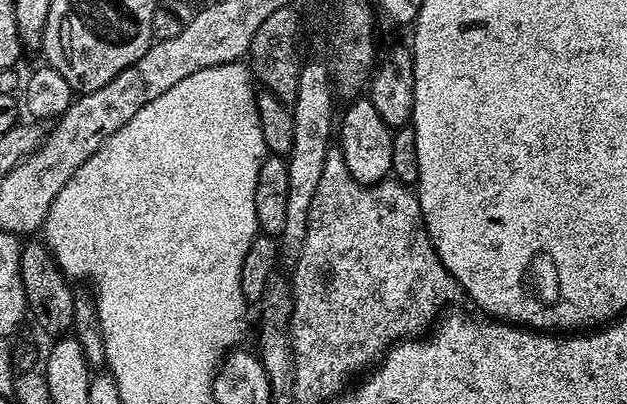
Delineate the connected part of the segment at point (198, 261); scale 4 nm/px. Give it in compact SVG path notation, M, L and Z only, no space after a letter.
M241 61L192 72L192 76L168 88L168 92L144 104L144 108L140 108L140 112L136 112L136 116L132 116L132 120L128 120L128 124L124 124L120 132L111 136L97 152L88 156L88 160L84 160L84 164L80 164L80 168L76 168L72 180L68 180L64 188L60 188L60 196L52 200L44 223L45 244L53 252L56 264L67 278L79 278L82 281L80 283L92 287L100 328L103 336L108 336L108 342L112 338L112 348L114 342L120 344L120 322L124 316L122 308L128 302L144 302L144 298L150 296L186 296L186 308L190 308L190 316L194 316L194 350L212 350L212 362L217 366L221 366L223 358L239 345L238 341L242 338L242 317L248 309L248 303L240 288L240 264L244 264L244 252L248 252L252 240L259 233L256 220L256 176L260 172L262 159L268 154L264 136L260 132L255 97L252 75Z

